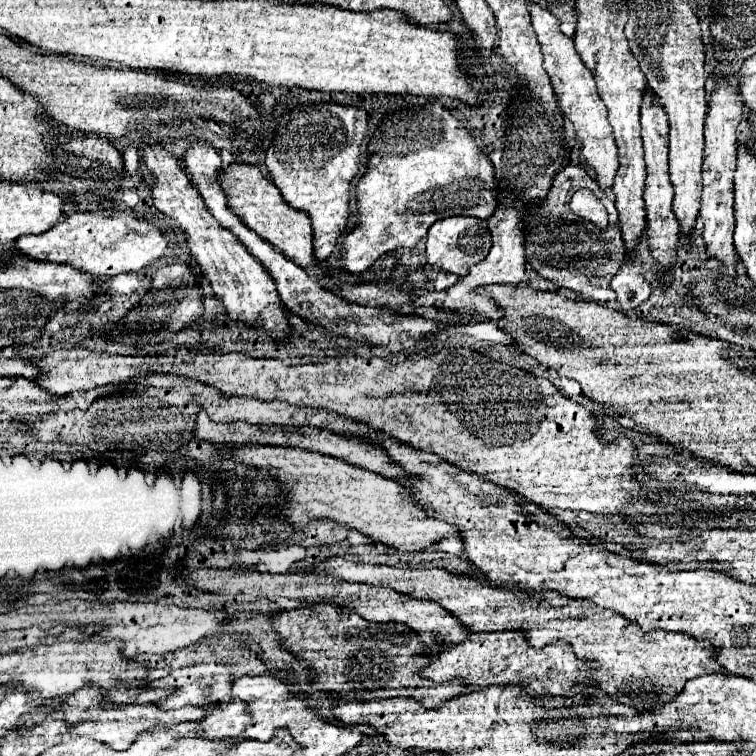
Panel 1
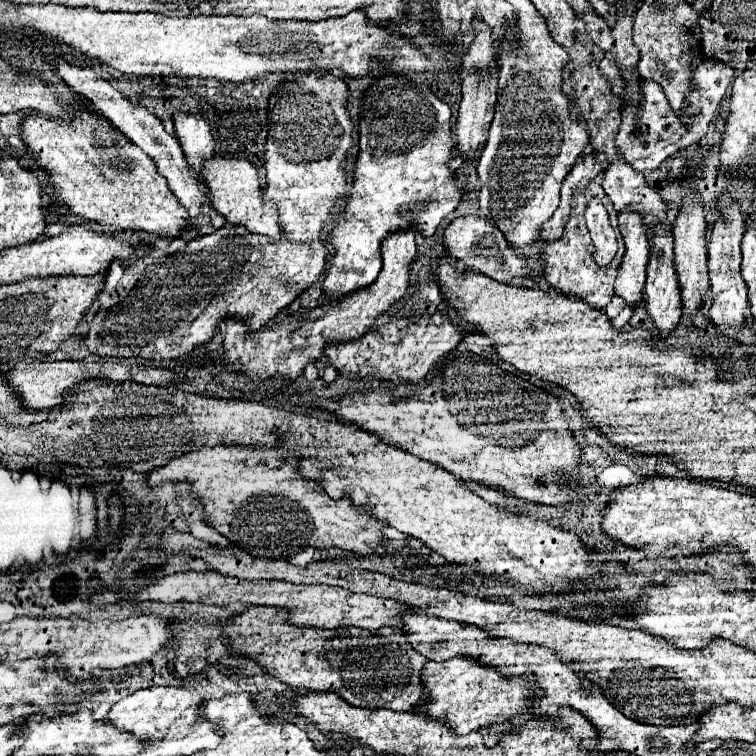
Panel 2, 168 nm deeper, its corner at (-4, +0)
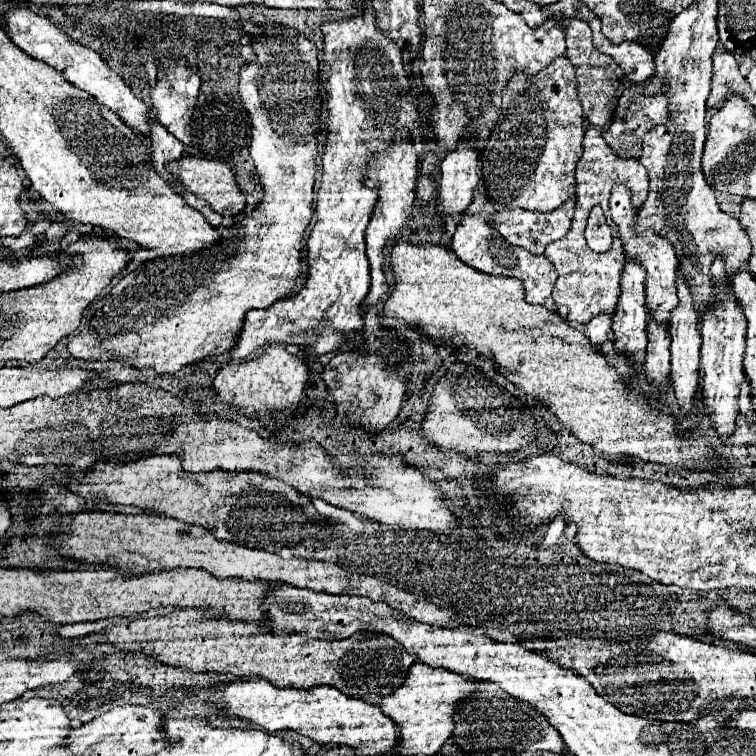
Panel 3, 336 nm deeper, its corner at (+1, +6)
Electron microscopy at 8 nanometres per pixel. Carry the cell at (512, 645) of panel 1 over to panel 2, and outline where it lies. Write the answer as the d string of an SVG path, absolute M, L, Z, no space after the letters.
M467 658L427 662L421 670L421 682L427 692L427 704L415 706L413 712L443 720L459 736L495 722L509 722L517 716L529 714L527 708L523 708L523 704L527 704L527 688L523 688L519 680L503 680L495 668L479 668L479 664Z

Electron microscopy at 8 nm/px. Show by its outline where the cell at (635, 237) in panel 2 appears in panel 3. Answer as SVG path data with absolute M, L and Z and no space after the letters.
M626 258L626 264L622 268L622 278L620 278L620 288L622 294L618 298L618 306L612 316L612 330L614 330L614 340L616 348L622 352L632 354L636 364L644 362L646 354L646 324L648 324L648 308L646 308L646 292L644 292L644 270L642 264L634 258Z

